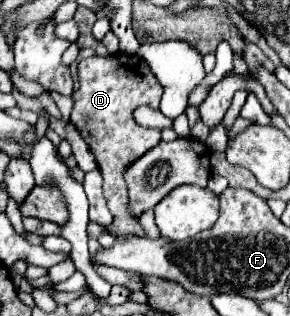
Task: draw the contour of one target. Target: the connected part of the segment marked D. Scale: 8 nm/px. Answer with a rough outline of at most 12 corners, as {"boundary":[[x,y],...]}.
{"boundary":[[122,51],[78,63],[70,121],[96,157],[112,235],[144,237],[122,171],[160,143],[132,113],[164,87]]}

